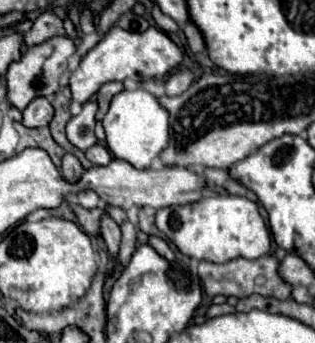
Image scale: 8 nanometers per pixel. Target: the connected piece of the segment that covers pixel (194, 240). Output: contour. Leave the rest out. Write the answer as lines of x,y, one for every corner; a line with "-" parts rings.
205,195
187,205
163,207
157,211
155,225
183,255
211,263
227,263
237,257
259,259
271,247
271,235
257,205
239,195

